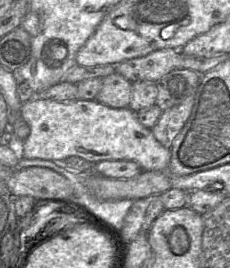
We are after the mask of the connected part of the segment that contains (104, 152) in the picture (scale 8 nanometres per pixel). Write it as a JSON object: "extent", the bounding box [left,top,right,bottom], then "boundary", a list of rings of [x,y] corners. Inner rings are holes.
{"extent":[21,98,170,171],"boundary":[[[31,98],[22,103],[21,118],[30,127],[30,134],[23,142],[22,157],[25,159],[63,161],[70,156],[77,156],[92,164],[104,160],[130,160],[136,162],[143,171],[165,170],[170,163],[170,148],[164,147],[151,129],[140,124],[136,113],[129,108],[110,108],[96,100],[55,101]]]}

